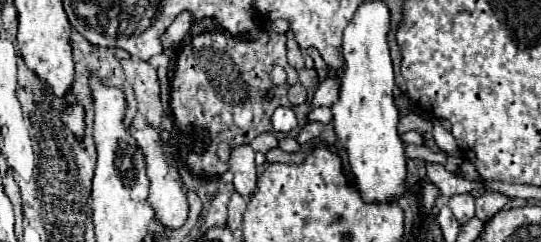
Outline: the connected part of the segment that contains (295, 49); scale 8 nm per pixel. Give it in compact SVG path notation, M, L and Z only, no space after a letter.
M289 30L286 33L287 37L287 60L289 60L289 64L293 66L293 68L297 68L297 70L301 70L303 68L303 54L301 54L301 48L299 48L299 44L297 44L297 40L295 40L295 34Z

